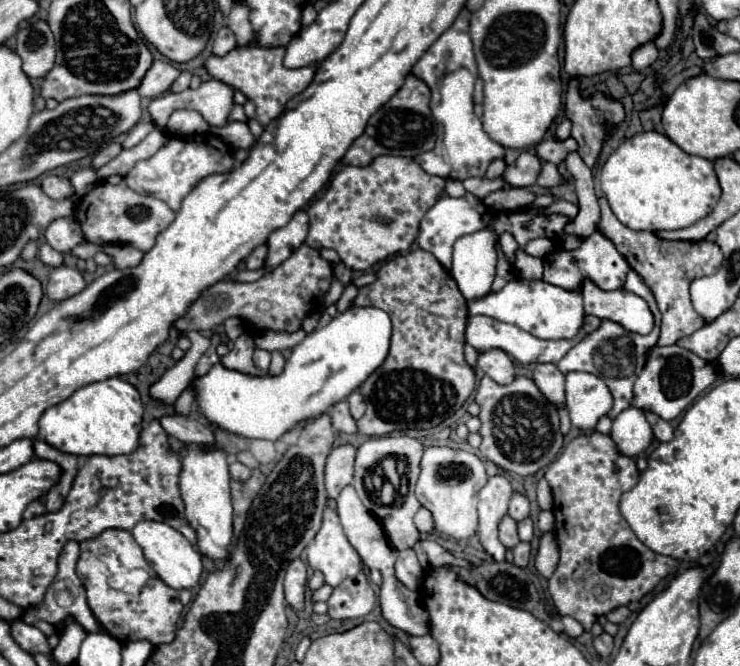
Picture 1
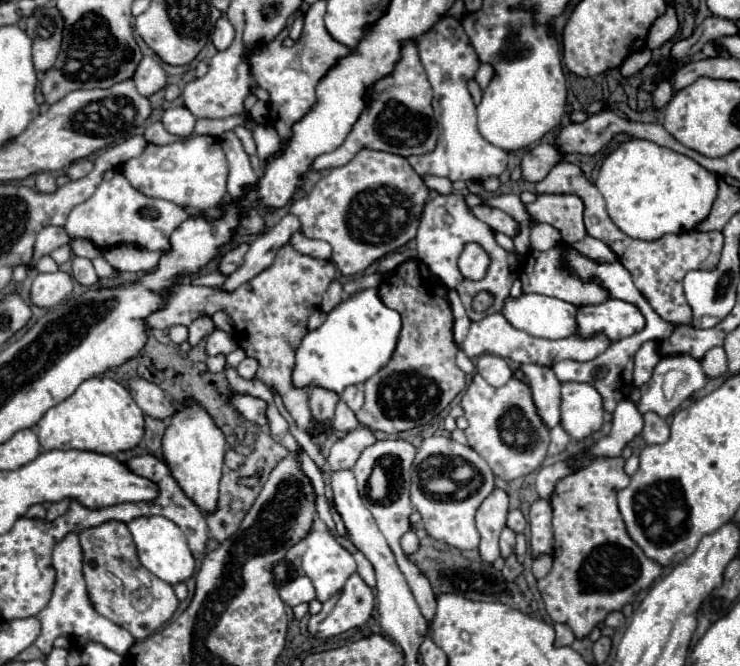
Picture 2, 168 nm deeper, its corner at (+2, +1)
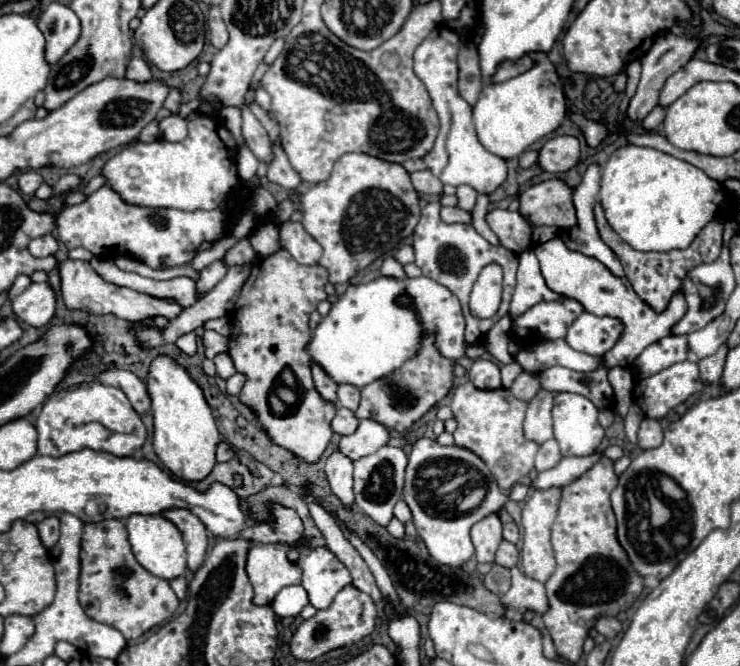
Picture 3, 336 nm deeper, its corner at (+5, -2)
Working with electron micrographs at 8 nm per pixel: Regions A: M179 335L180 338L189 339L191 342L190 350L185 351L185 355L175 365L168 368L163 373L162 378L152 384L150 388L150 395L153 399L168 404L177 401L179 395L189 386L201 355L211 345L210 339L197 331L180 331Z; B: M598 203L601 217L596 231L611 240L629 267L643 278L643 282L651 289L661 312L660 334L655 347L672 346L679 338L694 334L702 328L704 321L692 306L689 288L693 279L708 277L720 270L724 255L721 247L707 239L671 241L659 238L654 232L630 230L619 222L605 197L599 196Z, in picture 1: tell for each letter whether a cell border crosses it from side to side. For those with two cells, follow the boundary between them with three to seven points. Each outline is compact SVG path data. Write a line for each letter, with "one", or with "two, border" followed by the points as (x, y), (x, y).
A: one
B: one

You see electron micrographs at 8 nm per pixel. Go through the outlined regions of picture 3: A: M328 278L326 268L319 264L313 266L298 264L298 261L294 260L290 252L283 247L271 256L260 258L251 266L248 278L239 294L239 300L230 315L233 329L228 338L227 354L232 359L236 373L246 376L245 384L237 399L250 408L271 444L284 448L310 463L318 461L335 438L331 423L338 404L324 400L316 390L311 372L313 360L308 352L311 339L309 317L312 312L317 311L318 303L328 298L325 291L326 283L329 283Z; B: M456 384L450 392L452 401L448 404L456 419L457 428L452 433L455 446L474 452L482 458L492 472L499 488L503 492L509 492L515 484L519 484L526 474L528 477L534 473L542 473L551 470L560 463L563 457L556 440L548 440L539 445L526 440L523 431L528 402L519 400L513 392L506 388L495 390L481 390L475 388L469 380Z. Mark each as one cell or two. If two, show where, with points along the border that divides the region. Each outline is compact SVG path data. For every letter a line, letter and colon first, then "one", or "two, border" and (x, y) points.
A: one
B: two, border (540, 445), (534, 456), (534, 472)

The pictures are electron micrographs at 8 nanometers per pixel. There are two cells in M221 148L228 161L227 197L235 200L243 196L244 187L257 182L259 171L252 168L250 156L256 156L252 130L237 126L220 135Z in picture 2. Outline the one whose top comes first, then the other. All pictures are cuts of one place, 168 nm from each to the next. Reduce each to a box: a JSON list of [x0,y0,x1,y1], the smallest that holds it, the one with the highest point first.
[[235,126,256,156],[219,130,259,200]]

